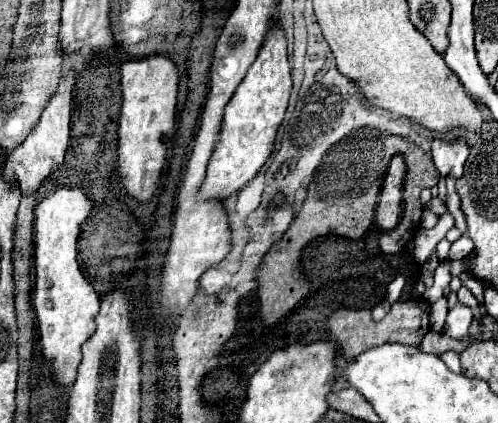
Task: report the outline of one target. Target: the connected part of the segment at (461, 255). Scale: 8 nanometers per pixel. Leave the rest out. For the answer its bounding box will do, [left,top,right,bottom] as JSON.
[450,235,474,261]

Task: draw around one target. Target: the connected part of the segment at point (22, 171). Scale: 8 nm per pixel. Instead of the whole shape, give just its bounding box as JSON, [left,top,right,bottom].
[4,79,74,195]

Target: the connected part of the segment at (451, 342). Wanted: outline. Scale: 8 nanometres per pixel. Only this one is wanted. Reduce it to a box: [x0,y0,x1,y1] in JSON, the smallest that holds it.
[422,333,476,355]

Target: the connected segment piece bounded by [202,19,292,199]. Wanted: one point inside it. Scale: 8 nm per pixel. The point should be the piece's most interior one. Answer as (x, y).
(251, 120)

